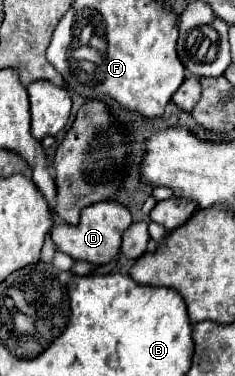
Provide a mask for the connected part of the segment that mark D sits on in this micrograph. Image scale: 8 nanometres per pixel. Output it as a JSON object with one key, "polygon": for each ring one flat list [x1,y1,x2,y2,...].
{"polygon":[[101,201,85,207,77,225,55,223,51,229,51,239,55,241,57,251,73,257,75,261,87,261,93,265,109,263,121,247,121,235,131,225,131,213,125,205,117,201]]}

